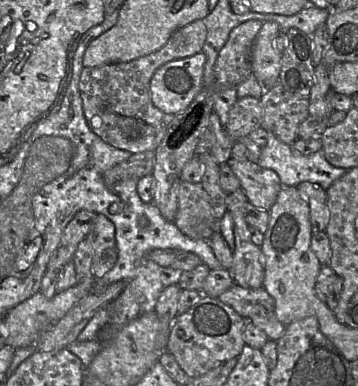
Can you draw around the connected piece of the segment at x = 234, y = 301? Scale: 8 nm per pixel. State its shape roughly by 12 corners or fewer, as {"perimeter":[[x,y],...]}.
{"perimeter":[[234,283],[217,298],[246,319],[253,308],[274,310],[263,287]]}

